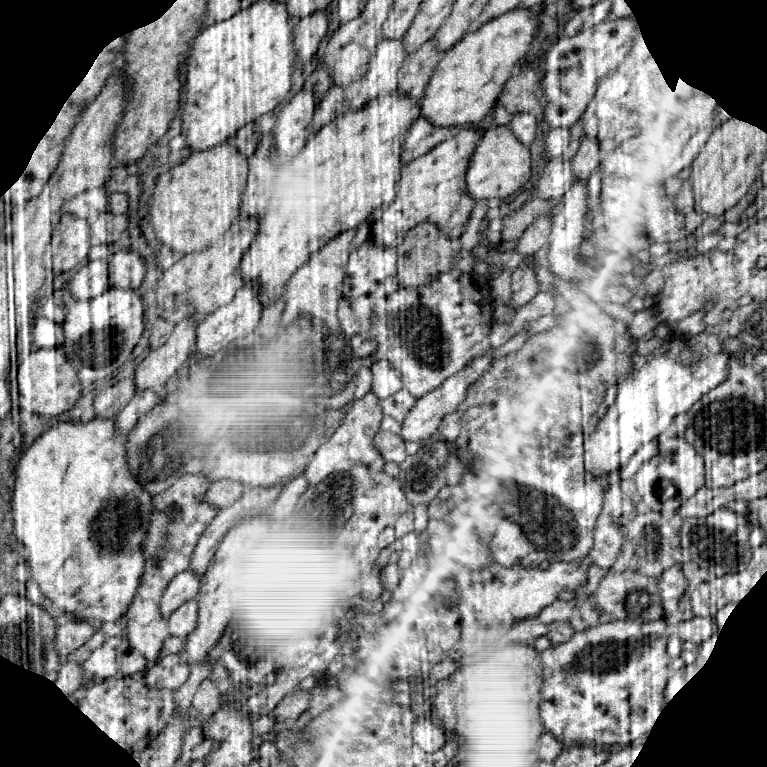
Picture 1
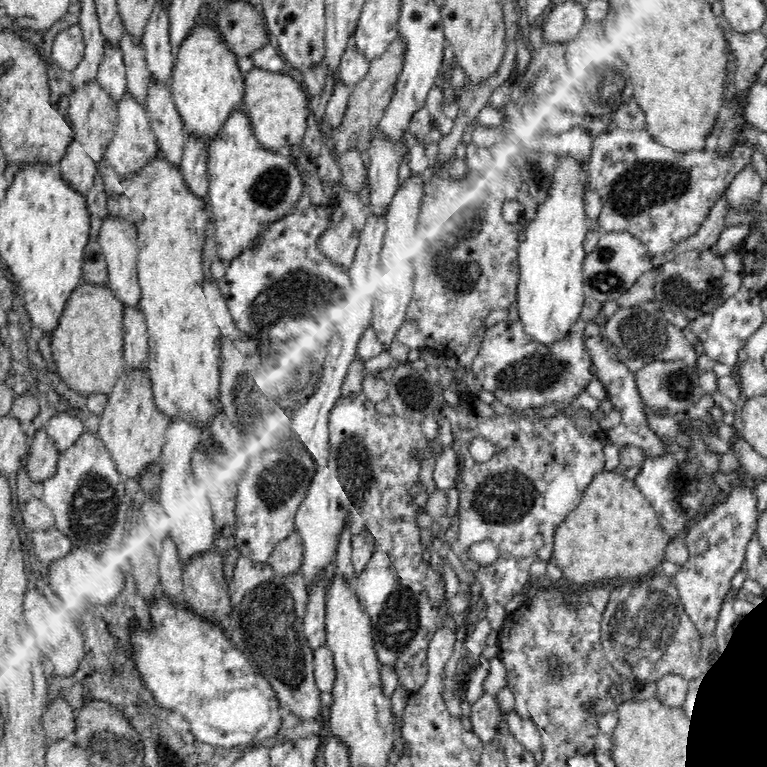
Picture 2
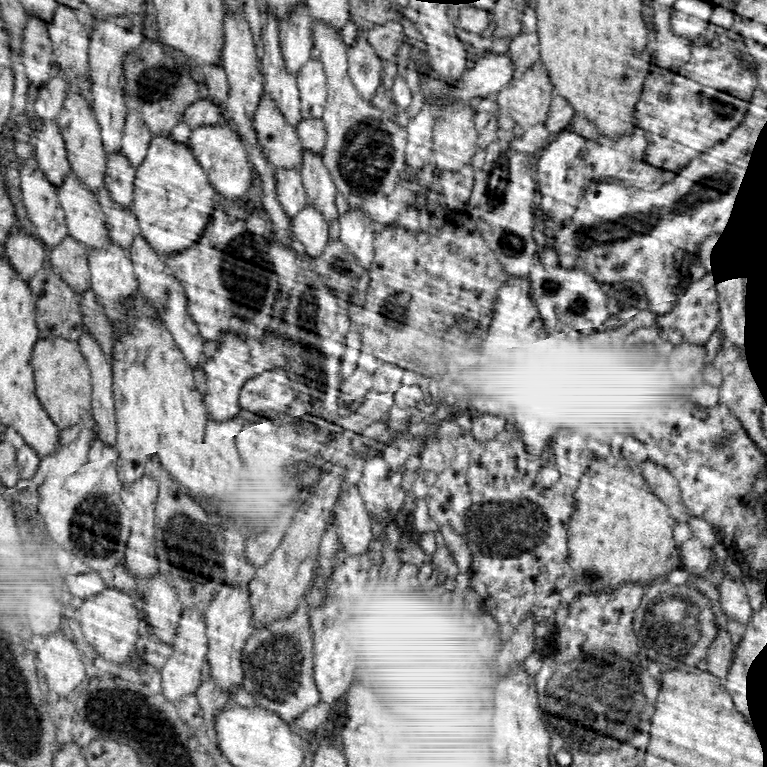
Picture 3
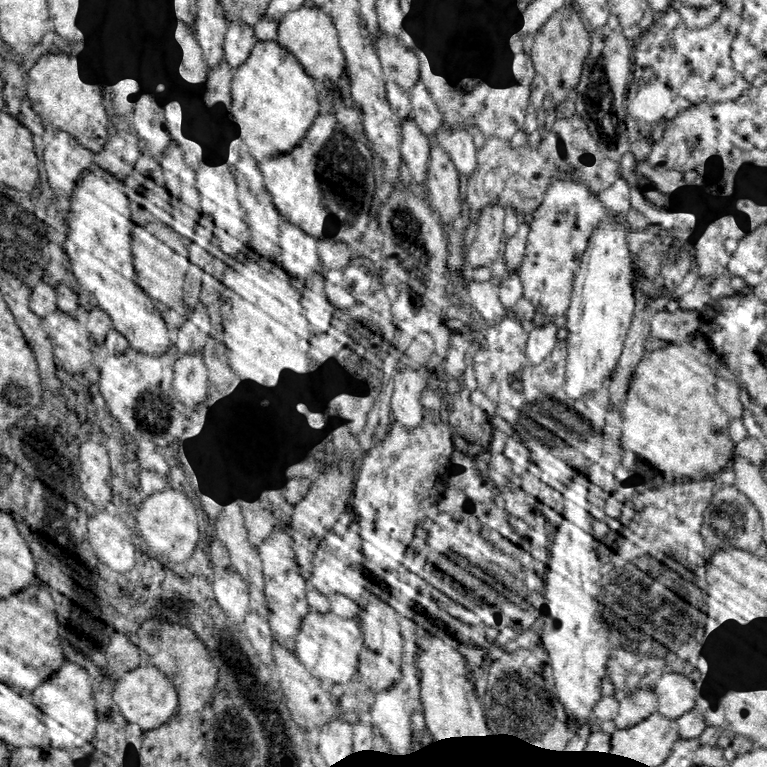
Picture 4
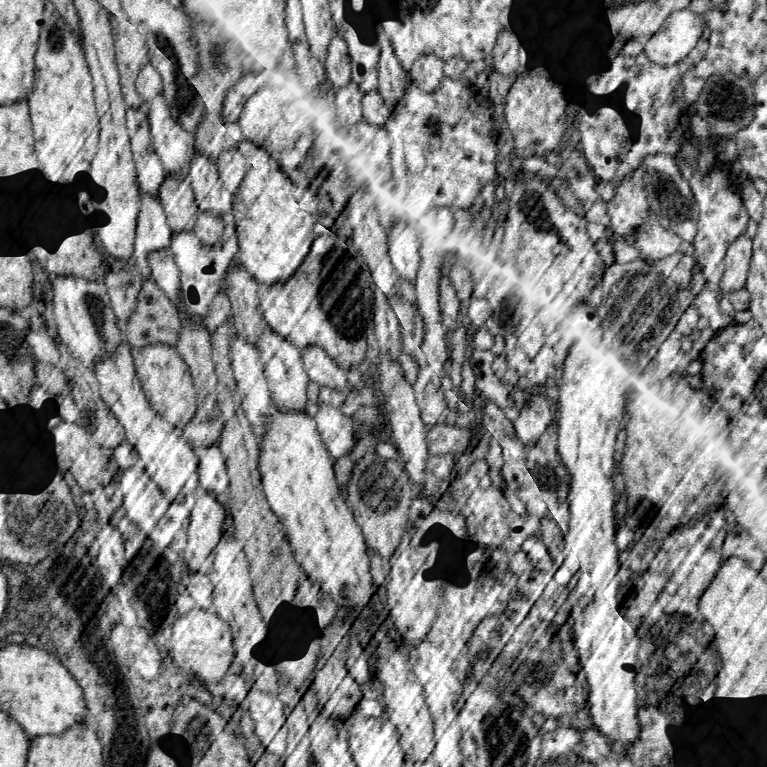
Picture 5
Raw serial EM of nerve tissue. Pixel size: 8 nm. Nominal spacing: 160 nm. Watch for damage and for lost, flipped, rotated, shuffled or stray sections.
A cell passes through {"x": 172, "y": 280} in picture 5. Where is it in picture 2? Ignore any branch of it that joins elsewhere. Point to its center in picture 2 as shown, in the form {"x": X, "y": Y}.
{"x": 95, "y": 41}

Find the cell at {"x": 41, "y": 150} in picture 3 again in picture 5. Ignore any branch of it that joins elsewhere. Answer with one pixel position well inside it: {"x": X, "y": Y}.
{"x": 153, "y": 233}

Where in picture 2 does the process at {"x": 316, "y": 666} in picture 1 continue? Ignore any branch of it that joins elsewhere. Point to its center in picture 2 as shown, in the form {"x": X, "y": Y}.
{"x": 370, "y": 472}

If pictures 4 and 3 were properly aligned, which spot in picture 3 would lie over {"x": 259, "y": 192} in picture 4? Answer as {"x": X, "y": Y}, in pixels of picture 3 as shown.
{"x": 164, "y": 307}

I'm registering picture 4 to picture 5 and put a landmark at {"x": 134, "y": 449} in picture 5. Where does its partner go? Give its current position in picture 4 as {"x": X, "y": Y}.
{"x": 121, "y": 330}

